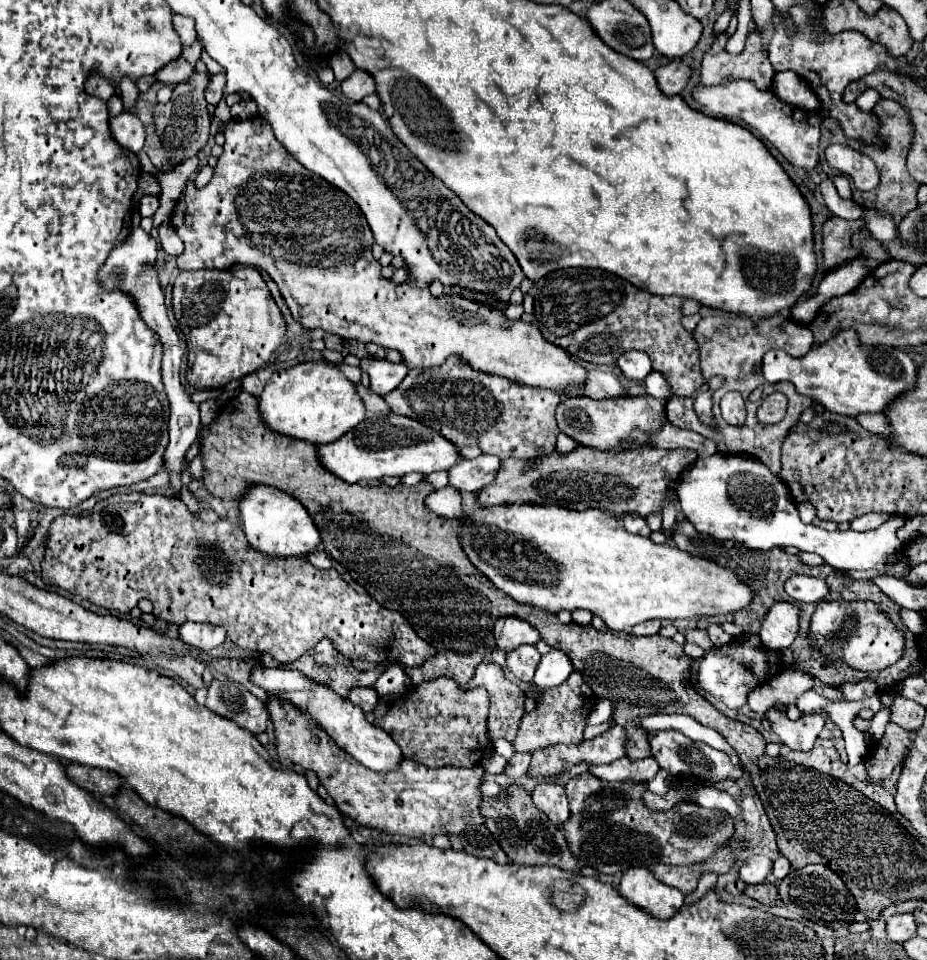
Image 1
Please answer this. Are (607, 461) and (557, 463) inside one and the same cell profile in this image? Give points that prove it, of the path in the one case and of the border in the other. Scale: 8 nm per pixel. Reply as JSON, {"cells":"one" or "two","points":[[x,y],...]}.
{"cells":"one","points":[[600,464]]}

